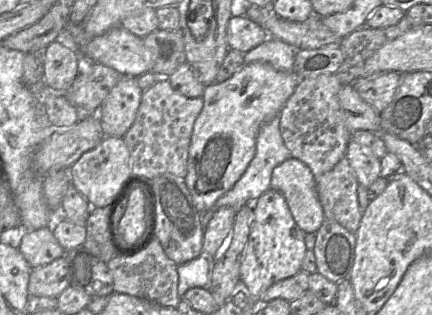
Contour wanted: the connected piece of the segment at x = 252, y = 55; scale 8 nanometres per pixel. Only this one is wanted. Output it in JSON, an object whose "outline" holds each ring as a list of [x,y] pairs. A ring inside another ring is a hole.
{"outline":[[[269,36],[264,42],[244,54],[245,63],[265,62],[276,70],[294,71],[297,49],[277,38]]]}

